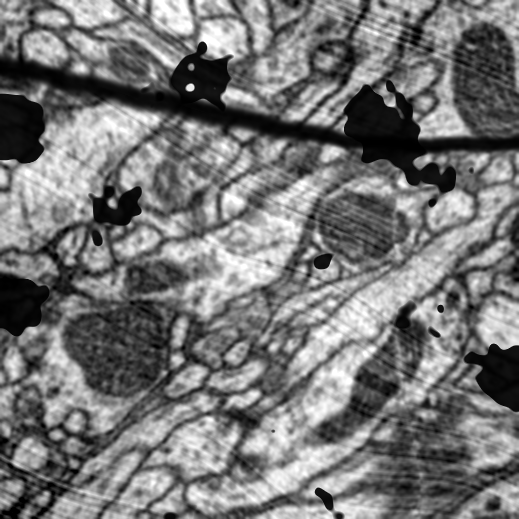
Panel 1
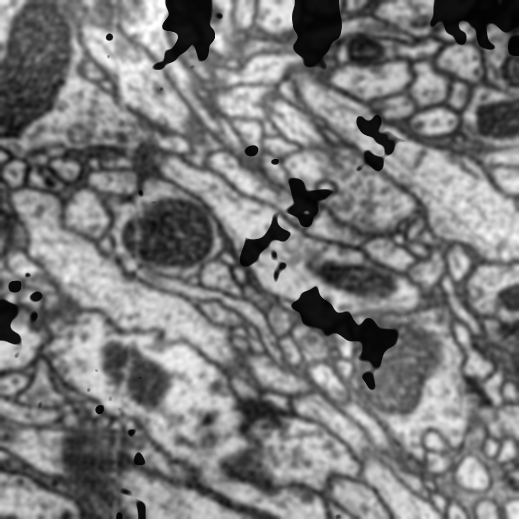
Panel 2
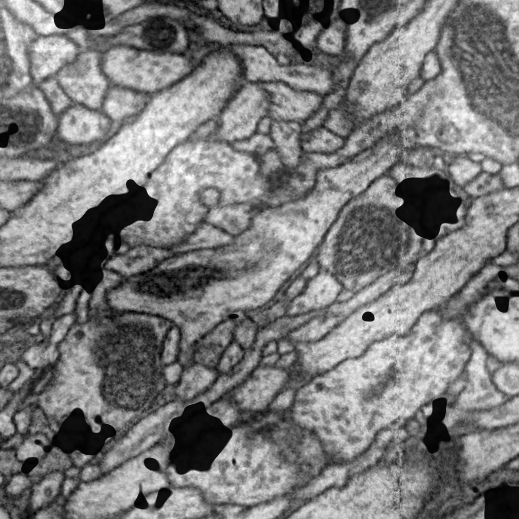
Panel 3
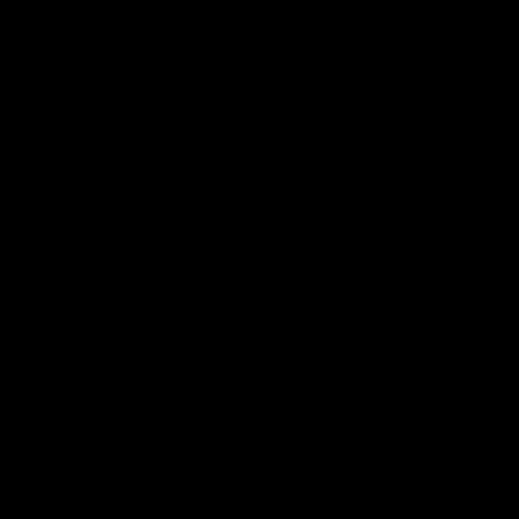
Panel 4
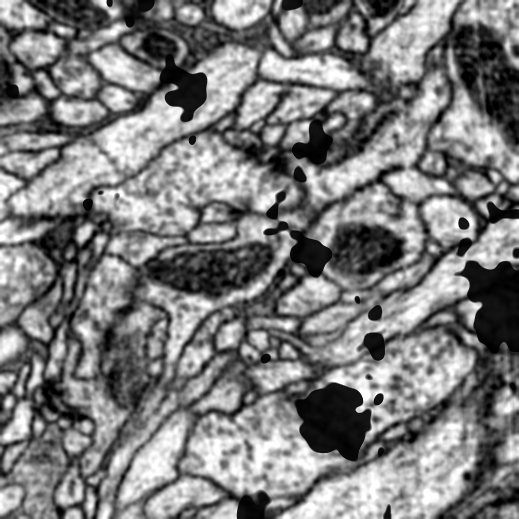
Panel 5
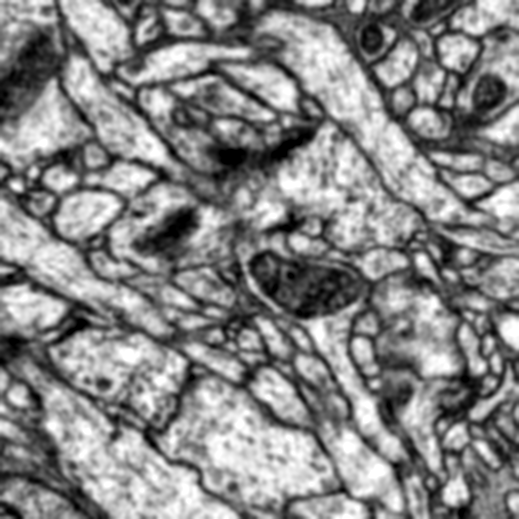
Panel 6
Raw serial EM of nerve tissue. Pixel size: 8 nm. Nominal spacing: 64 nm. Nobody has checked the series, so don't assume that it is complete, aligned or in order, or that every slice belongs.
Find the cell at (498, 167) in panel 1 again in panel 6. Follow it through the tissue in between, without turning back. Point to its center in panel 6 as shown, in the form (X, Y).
(40, 203)

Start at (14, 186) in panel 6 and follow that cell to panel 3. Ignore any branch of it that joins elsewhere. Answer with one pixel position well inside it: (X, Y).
(513, 176)

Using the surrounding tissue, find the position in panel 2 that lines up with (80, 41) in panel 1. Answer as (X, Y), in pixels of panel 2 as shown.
(420, 47)

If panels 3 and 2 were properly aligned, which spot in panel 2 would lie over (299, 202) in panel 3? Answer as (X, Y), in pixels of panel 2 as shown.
(248, 199)

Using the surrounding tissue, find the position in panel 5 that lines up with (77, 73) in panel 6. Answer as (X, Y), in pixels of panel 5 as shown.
(439, 78)

